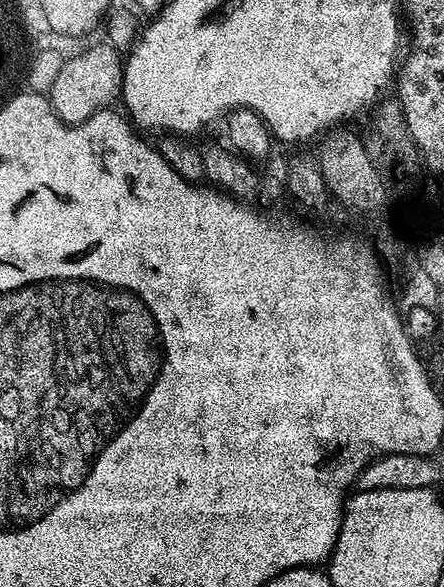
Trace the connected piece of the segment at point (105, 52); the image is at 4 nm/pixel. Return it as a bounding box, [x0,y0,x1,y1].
[48,45,124,125]

